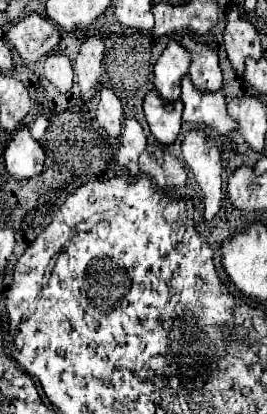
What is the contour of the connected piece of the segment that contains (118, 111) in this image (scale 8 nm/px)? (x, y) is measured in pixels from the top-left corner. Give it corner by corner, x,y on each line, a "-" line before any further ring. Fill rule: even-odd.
101,86
99,98
101,98
97,108
97,120
99,120
99,124
111,136
119,136
121,124
123,124
123,106
121,101
114,91
111,88
107,88
107,86

